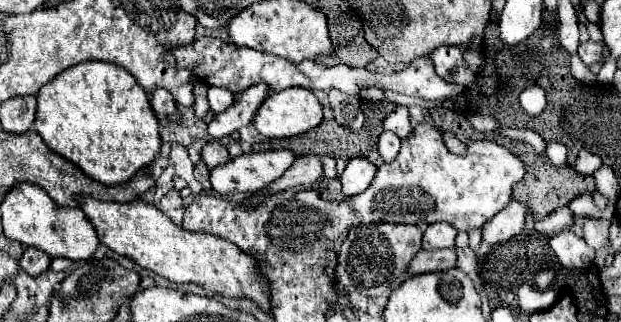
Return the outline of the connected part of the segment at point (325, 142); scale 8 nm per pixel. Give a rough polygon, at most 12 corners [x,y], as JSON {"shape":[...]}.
{"shape":[[363,99],[359,133],[329,119],[291,139],[255,143],[253,151],[367,157],[381,134],[381,101]]}

